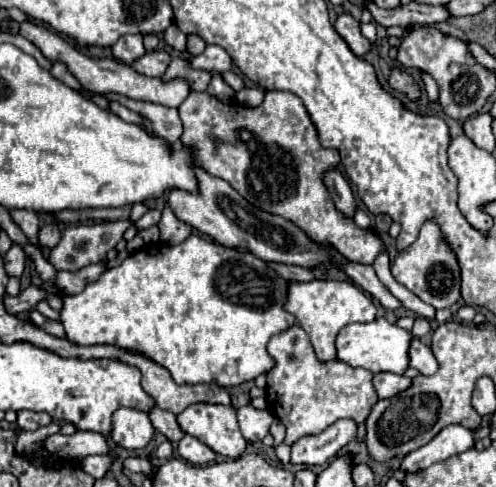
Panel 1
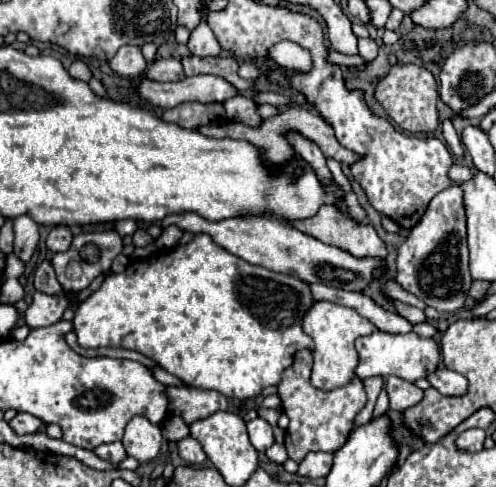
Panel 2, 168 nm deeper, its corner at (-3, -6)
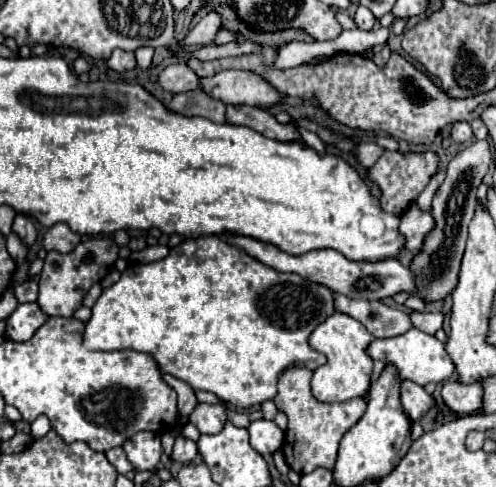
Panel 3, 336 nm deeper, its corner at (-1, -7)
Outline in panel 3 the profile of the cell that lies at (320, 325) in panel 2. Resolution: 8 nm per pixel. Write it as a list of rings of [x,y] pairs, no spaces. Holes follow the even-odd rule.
[[[335,311],[315,327],[315,331],[309,337],[309,345],[327,357],[327,363],[317,367],[311,379],[311,391],[317,401],[347,401],[353,397],[365,397],[369,393],[373,359],[365,353],[365,347],[367,343],[371,343],[371,339],[373,335],[363,327],[363,323],[341,311]]]

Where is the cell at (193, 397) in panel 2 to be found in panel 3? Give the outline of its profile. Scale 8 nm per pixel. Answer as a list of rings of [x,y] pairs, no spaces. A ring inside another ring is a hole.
[[[199,403],[189,421],[199,429],[199,433],[219,433],[223,429],[223,423],[227,421],[227,411],[223,403]]]

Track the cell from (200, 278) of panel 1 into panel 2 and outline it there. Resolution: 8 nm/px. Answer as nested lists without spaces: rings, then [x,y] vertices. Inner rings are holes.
[[[195,234],[195,238],[185,246],[179,246],[179,248],[175,248],[171,252],[153,256],[153,258],[137,262],[137,264],[131,264],[123,274],[111,274],[109,278],[105,278],[103,284],[99,286],[99,290],[93,292],[87,300],[83,300],[83,304],[79,304],[79,310],[75,312],[75,318],[73,318],[73,330],[75,330],[75,334],[79,338],[79,344],[83,348],[115,346],[115,348],[137,350],[137,352],[145,354],[147,358],[155,360],[169,374],[175,374],[177,378],[181,378],[187,386],[203,388],[203,390],[217,390],[227,398],[233,396],[233,398],[239,398],[239,400],[247,400],[247,398],[253,398],[253,396],[261,394],[261,390],[267,388],[267,386],[277,386],[277,382],[281,380],[283,370],[293,364],[293,358],[295,358],[295,354],[299,350],[303,350],[303,348],[313,350],[311,338],[303,332],[303,318],[309,312],[309,306],[313,306],[313,302],[315,302],[315,298],[313,298],[307,282],[303,282],[303,280],[299,280],[295,276],[289,276],[289,274],[271,272],[271,270],[267,270],[263,266],[253,266],[253,264],[233,256],[225,248],[217,246],[211,240],[209,234]]]

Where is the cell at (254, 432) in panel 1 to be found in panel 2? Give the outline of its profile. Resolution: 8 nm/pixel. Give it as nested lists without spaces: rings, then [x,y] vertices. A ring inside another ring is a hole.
[[[255,418],[255,420],[247,422],[247,430],[249,430],[249,440],[257,452],[265,452],[267,448],[273,446],[273,442],[275,442],[273,428],[263,418]]]

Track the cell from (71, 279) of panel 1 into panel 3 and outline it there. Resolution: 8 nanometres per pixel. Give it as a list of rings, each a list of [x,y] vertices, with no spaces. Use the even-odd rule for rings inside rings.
[[[21,303],[9,317],[7,321],[7,331],[5,337],[13,339],[13,341],[27,341],[33,337],[33,333],[49,319],[49,315],[45,315],[41,311],[41,307],[37,303]]]

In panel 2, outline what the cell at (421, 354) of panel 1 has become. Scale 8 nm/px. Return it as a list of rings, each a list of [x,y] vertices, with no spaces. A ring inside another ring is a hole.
[[[437,368],[433,374],[427,376],[431,386],[437,388],[445,396],[461,396],[467,394],[467,378],[463,374],[457,374],[449,368]]]

